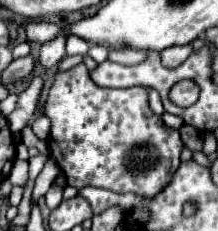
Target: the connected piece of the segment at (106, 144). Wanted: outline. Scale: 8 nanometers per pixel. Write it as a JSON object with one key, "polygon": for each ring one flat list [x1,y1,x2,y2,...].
{"polygon":[[81,63,69,71,57,73,53,87,49,91,49,99,45,103,45,115,51,119,49,133,51,157,65,173,67,183,77,189,91,185,105,187,117,193,133,191,145,197,153,197,171,179,171,173,179,167,179,153,183,149,179,131,167,127,163,119,151,111,145,87,129,89,99,87,91,79,89,69]]}

